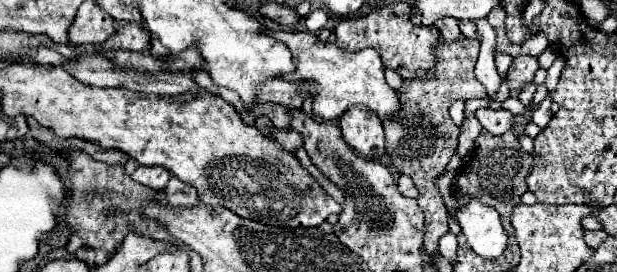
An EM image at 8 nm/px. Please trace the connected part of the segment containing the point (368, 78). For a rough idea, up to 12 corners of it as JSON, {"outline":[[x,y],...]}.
{"outline":[[263,28],[295,54],[323,120],[353,104],[395,118],[379,52],[345,52],[309,32]]}

